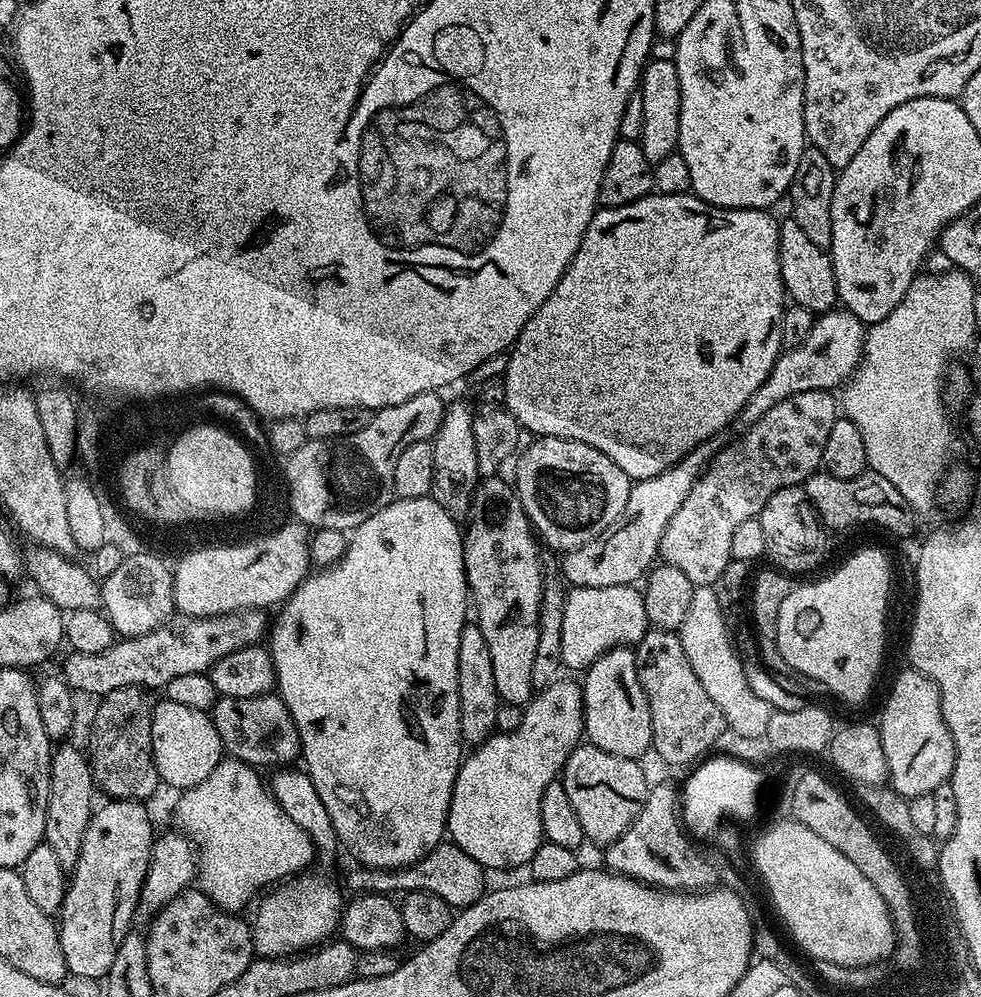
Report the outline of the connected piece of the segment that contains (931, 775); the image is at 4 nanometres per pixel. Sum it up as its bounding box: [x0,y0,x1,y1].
[878,671,956,798]

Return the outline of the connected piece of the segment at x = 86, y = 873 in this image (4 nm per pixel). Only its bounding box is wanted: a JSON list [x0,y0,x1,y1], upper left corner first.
[58,799,154,979]

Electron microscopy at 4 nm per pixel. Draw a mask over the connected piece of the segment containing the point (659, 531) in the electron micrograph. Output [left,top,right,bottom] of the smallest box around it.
[563,439,716,588]

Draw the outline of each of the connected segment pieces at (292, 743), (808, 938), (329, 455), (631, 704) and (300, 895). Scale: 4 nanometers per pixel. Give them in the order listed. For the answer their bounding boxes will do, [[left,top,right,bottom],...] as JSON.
[[210,694,301,766],[750,821,896,967],[283,392,446,533],[582,647,652,761],[251,875,346,957]]

